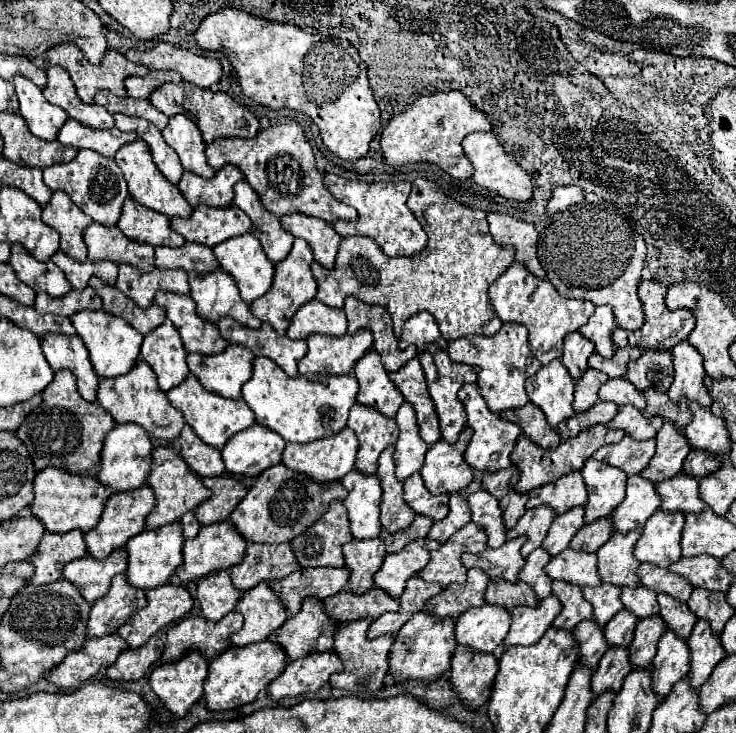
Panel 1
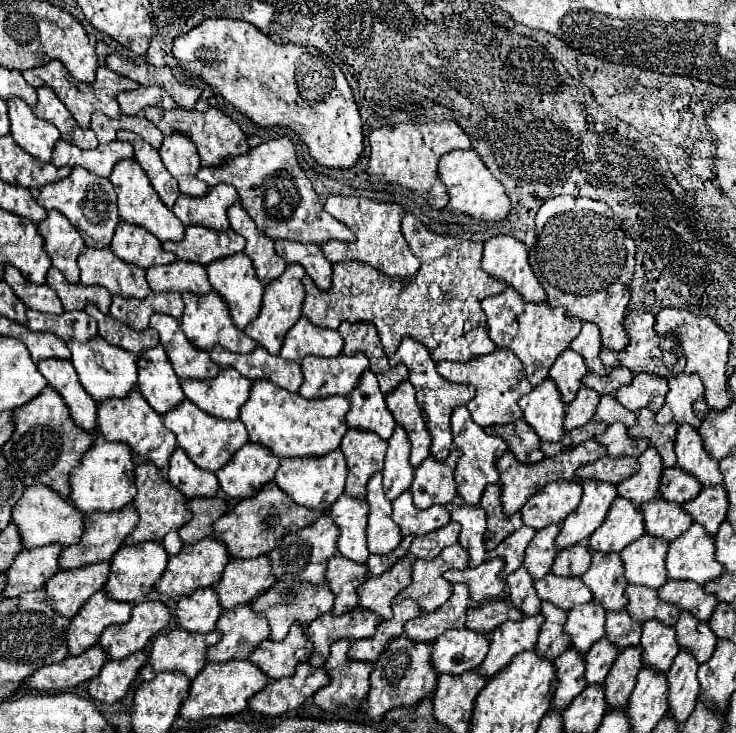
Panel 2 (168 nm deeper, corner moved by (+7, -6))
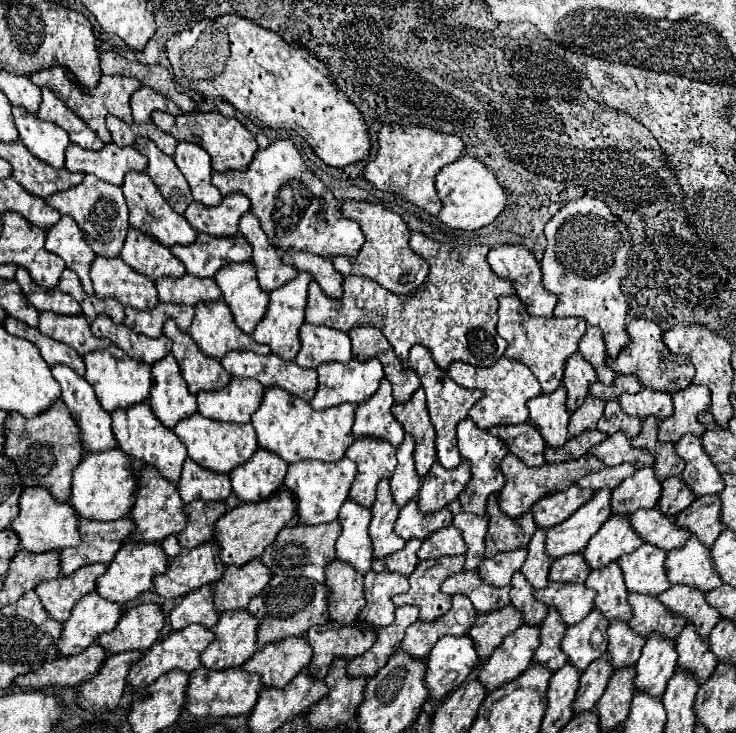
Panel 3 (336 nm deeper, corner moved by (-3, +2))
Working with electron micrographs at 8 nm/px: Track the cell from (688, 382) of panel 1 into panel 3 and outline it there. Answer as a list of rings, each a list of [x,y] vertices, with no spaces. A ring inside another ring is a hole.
[[[691,384],[687,390],[673,394],[675,412],[671,420],[659,422],[659,442],[679,442],[685,434],[701,436],[705,426],[699,424],[697,416],[709,408],[709,390],[705,386]]]

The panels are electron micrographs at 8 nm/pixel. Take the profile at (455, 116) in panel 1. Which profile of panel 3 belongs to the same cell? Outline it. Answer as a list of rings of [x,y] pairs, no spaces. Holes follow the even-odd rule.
[[[383,126],[377,134],[379,150],[373,162],[367,164],[363,170],[363,178],[373,184],[377,190],[391,192],[401,196],[403,200],[423,208],[427,214],[437,214],[441,210],[441,202],[435,190],[435,176],[437,172],[455,162],[461,156],[463,140],[449,134],[439,134],[429,128],[419,126]]]

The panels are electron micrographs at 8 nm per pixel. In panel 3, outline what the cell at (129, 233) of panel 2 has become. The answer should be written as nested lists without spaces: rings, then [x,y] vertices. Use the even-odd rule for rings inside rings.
[[[129,230],[121,258],[139,274],[159,280],[161,276],[181,278],[185,274],[183,264],[169,252],[169,248],[159,246],[153,238],[139,234],[139,230]]]

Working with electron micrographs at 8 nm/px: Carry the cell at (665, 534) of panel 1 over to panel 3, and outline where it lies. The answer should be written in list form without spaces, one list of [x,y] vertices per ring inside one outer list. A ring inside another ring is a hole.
[[[641,546],[635,552],[619,558],[617,564],[623,572],[627,592],[659,596],[671,588],[663,570],[665,556],[667,554],[663,554],[663,550],[655,550],[655,546]]]

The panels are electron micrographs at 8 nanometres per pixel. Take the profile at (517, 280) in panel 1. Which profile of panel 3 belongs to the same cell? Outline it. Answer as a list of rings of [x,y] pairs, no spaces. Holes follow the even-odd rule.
[[[517,296],[499,298],[497,332],[503,340],[507,340],[505,358],[525,364],[539,380],[543,394],[549,394],[561,386],[565,362],[573,352],[577,352],[579,340],[585,334],[585,324],[587,322],[583,322],[583,318],[531,318],[527,310],[523,310],[523,304]]]

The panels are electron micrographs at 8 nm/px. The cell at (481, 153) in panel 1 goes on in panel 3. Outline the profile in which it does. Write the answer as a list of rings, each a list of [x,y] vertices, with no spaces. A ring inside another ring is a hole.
[[[463,156],[447,164],[435,178],[435,188],[439,190],[439,200],[443,202],[441,212],[437,214],[439,222],[453,230],[477,230],[491,224],[505,208],[507,194],[491,176],[491,172],[475,158]]]

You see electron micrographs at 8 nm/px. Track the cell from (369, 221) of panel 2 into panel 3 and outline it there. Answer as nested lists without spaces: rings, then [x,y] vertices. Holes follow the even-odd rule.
[[[343,202],[341,214],[353,222],[357,222],[365,234],[365,244],[361,252],[355,258],[333,258],[333,266],[337,268],[339,274],[349,276],[367,276],[381,284],[383,288],[391,290],[393,294],[409,294],[417,290],[427,274],[429,274],[429,264],[419,258],[413,250],[409,250],[409,228],[403,222],[403,218],[381,204],[367,204],[367,202]]]

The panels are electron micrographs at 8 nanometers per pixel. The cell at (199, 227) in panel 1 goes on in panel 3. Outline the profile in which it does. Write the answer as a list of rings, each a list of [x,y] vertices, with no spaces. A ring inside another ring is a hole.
[[[199,234],[191,246],[171,246],[171,254],[183,262],[187,274],[197,278],[213,278],[217,270],[233,262],[249,262],[251,246],[237,234],[235,238],[211,238]]]

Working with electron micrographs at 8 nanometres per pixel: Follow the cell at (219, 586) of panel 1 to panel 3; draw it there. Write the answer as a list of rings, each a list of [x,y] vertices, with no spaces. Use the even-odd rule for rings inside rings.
[[[211,586],[199,588],[183,596],[169,614],[169,624],[173,630],[183,630],[189,624],[203,624],[211,628],[219,620],[219,614],[213,606]]]

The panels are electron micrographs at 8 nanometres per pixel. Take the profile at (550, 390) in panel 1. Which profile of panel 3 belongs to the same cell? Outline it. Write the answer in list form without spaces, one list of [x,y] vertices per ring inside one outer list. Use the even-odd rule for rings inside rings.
[[[559,386],[551,394],[539,394],[527,402],[529,424],[539,430],[545,444],[551,448],[561,448],[567,442],[569,410],[565,406],[565,388]]]

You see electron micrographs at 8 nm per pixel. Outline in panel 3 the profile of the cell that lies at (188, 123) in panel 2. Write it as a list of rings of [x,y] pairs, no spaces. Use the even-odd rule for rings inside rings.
[[[207,112],[207,114],[179,114],[179,116],[171,116],[171,114],[153,114],[151,116],[153,124],[171,134],[175,140],[185,140],[185,142],[193,142],[199,144],[201,148],[205,148],[211,156],[211,166],[217,172],[227,172],[227,170],[247,170],[247,166],[251,164],[255,152],[257,152],[257,142],[253,138],[253,134],[235,118],[225,118],[219,112]]]

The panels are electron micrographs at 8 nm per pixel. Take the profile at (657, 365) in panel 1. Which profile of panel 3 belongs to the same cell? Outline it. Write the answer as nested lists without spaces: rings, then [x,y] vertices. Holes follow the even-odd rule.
[[[639,390],[639,394],[623,394],[619,398],[619,404],[627,416],[635,416],[641,420],[645,420],[647,416],[667,420],[671,418],[673,412],[671,394],[659,394],[655,390]]]

